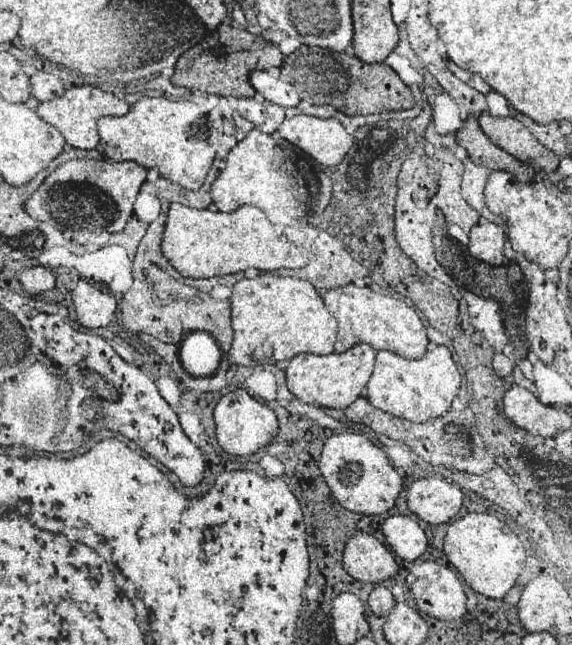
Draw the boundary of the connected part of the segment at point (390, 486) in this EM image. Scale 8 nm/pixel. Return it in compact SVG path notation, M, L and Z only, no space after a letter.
M355 432L333 434L327 438L321 460L319 460L319 470L325 482L329 484L333 496L339 500L339 504L359 514L387 512L401 490L401 476L393 468L385 450L381 450L379 446L369 442L365 436Z

